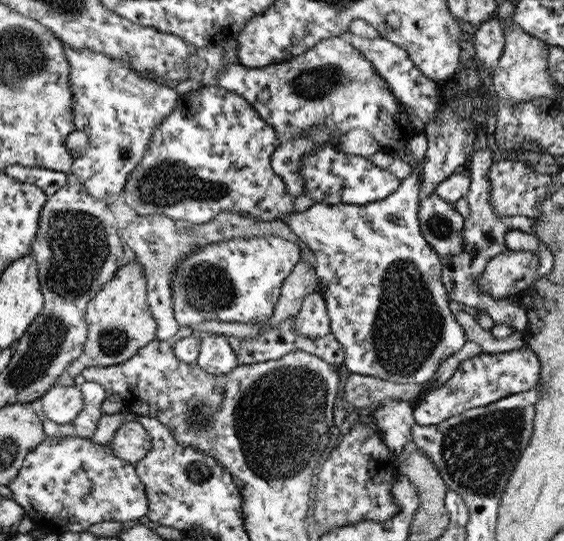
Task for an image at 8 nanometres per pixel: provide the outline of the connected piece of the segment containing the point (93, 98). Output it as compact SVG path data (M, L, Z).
M69 46L67 59L72 66L73 121L76 130L84 132L90 140L90 147L79 155L70 173L79 176L94 198L110 202L110 194L123 192L128 176L143 160L154 130L174 112L182 96L172 84L158 84L138 75L125 60L89 48L74 50Z

